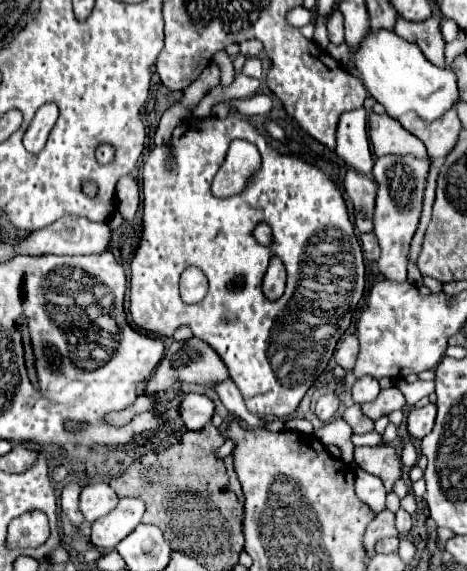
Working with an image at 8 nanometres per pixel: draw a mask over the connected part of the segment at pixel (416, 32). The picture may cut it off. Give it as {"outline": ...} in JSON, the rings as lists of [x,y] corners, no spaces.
{"outline":[[[399,16],[395,32],[399,38],[403,38],[407,42],[415,42],[429,62],[433,62],[435,66],[441,66],[441,68],[445,66],[445,56],[443,56],[445,42],[443,42],[443,36],[439,30],[437,16],[431,16],[429,20],[423,20],[423,22],[407,22]]]}

